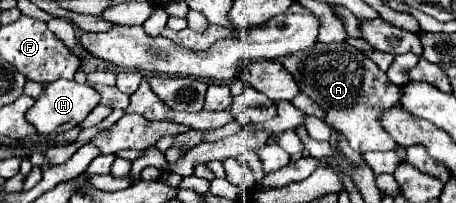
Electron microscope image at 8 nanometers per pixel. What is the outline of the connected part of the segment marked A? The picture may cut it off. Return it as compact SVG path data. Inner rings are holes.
M314 42L302 52L282 56L280 62L294 76L300 90L326 110L324 122L334 130L340 130L356 152L396 148L396 142L378 124L378 116L382 110L400 104L402 90L400 86L390 84L386 74L350 42Z

